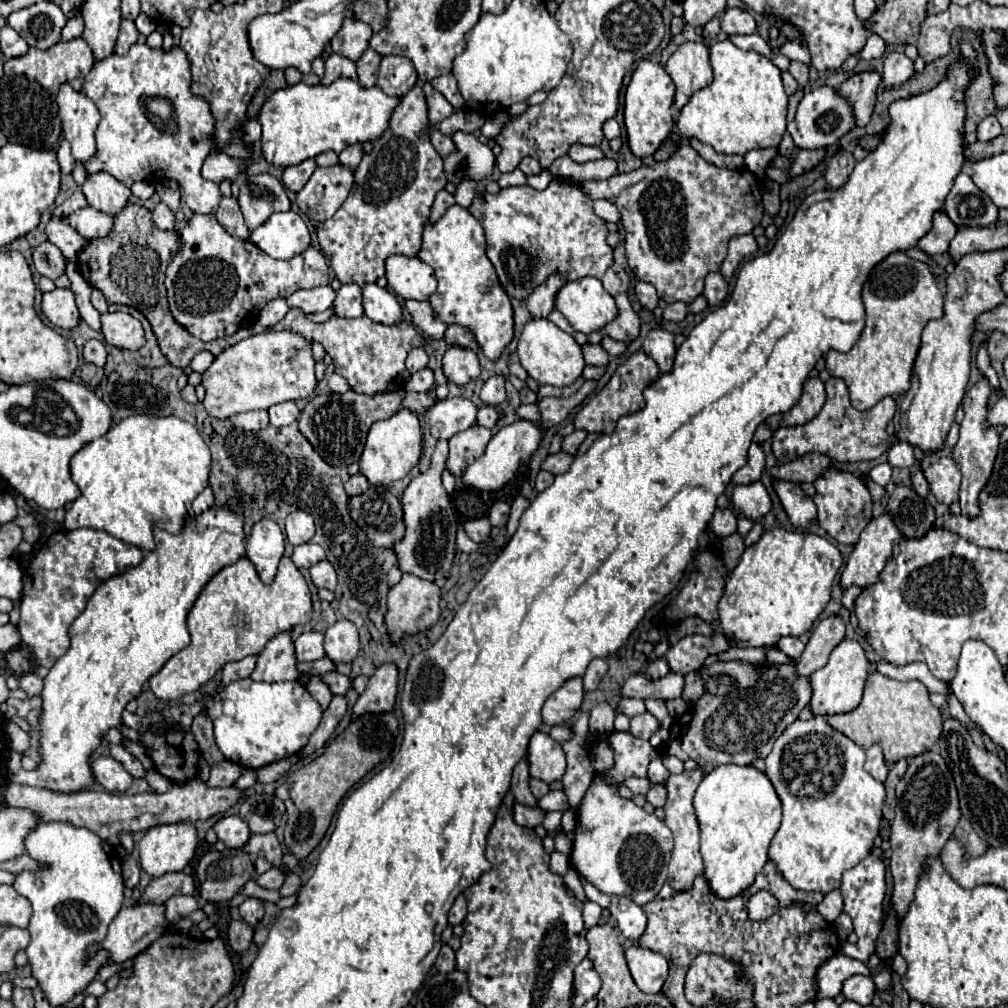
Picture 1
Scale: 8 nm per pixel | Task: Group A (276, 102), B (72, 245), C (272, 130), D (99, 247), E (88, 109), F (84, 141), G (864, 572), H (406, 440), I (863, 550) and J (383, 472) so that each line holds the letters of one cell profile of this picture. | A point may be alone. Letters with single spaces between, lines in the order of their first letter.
A C
B
D
E F
G I
H J

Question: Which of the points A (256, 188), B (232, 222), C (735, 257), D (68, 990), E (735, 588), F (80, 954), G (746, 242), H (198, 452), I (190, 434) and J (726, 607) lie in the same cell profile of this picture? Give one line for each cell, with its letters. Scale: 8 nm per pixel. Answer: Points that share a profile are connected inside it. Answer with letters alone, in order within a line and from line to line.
A
B
C G
D F
E J
H I

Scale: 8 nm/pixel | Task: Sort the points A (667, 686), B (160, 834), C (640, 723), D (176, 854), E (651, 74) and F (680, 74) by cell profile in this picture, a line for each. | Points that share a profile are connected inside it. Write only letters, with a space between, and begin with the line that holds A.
A
B D
C
E
F

